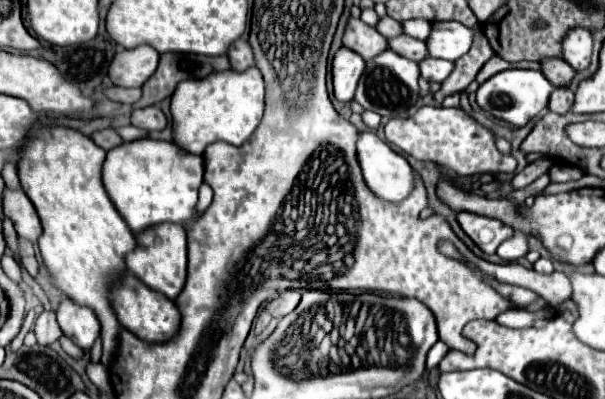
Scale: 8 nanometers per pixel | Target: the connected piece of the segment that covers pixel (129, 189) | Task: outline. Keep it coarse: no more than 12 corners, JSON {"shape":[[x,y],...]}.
{"shape":[[142,138],[104,188],[132,232],[196,216],[202,156]]}

